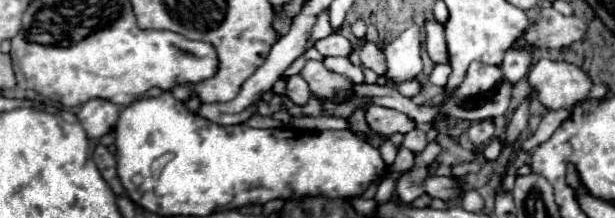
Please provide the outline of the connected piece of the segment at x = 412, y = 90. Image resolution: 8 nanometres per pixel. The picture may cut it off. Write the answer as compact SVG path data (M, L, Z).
M412 78L408 82L400 82L400 86L396 86L396 82L388 82L388 86L398 90L400 94L404 94L406 98L414 98L414 96L418 96L422 92L422 84L416 78Z

